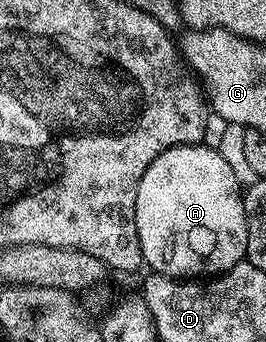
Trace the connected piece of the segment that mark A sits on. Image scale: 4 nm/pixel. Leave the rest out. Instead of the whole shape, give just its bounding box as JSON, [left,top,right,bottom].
[136,144,248,278]

